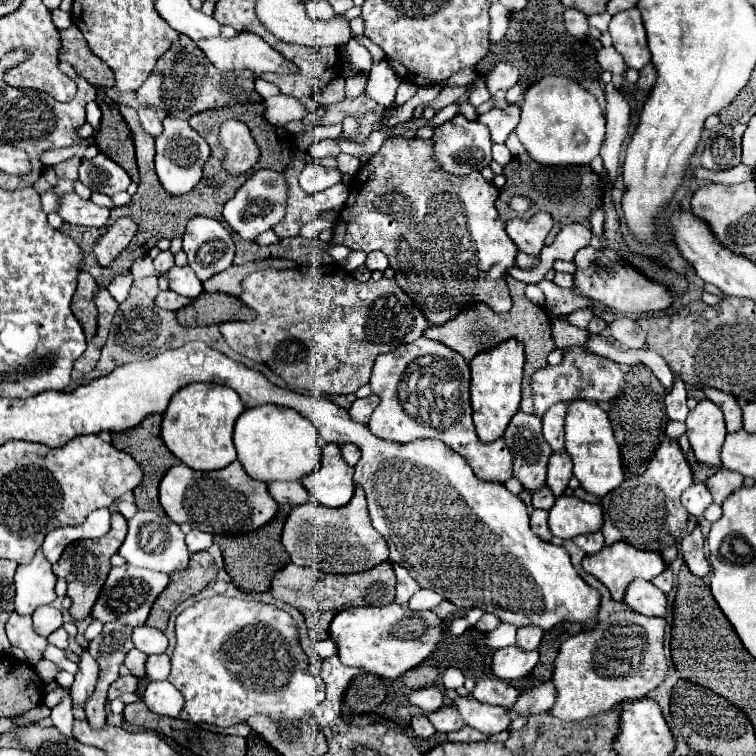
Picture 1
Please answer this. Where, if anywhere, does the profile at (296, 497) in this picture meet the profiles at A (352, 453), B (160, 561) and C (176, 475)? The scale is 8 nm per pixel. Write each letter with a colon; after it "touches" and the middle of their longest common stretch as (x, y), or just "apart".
A: apart
B: apart
C: touches (271, 495)

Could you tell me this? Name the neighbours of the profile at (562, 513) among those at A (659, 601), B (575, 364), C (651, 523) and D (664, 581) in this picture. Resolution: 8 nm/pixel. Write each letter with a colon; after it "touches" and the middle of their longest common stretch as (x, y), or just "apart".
A: apart
B: apart
C: touches (602, 515)
D: apart

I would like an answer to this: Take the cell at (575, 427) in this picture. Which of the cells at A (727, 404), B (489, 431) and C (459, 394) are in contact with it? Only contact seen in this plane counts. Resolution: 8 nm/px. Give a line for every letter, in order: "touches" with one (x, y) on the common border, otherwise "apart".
A: apart
B: apart
C: apart

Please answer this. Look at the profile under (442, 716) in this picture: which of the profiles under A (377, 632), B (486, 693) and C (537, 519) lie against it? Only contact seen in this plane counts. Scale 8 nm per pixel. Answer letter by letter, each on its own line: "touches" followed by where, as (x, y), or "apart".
A: apart
B: apart
C: apart

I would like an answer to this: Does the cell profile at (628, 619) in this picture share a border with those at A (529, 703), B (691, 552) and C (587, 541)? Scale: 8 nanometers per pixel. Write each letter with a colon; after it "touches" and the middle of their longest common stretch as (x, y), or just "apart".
A: touches (556, 693)
B: apart
C: apart

